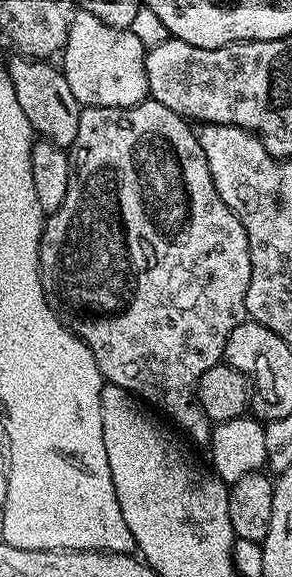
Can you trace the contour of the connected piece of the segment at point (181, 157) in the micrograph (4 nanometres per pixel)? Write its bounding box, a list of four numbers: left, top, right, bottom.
[40,99,250,446]

